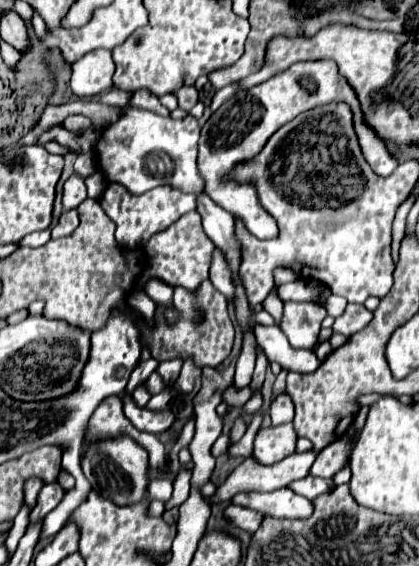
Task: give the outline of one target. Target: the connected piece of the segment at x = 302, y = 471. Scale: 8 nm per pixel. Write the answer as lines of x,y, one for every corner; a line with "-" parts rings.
305,451
305,453
293,453
293,455
287,455
285,459
273,463
273,465
263,465
259,463
255,457
247,457
239,467
235,467
235,471
225,479
225,483
221,487
217,487
215,495
211,499
206,499
209,504
216,504
231,499
237,493
251,493
251,491
273,491
273,489
279,489
279,487
287,487
289,483
297,481
297,479
303,479
307,473
309,473
309,467
311,463
315,461
315,451

